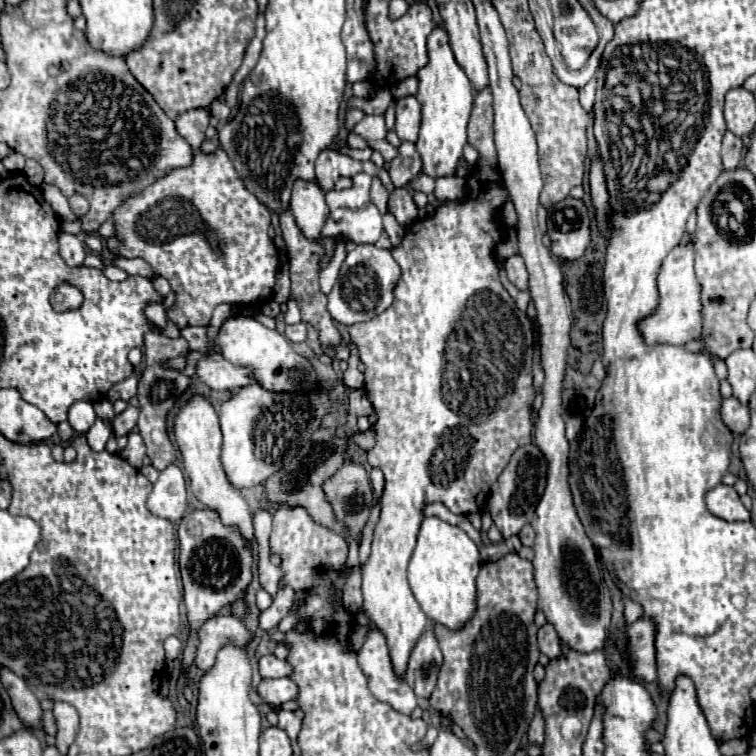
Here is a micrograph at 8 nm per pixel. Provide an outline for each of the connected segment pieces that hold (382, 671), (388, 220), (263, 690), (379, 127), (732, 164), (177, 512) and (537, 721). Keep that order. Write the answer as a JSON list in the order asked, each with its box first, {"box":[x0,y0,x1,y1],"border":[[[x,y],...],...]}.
[{"box":[358,627,416,715],"border":[[[372,627],[358,651],[358,665],[368,679],[368,689],[378,701],[386,701],[394,711],[410,715],[416,707],[414,691],[400,679],[390,663],[384,635]]]},{"box":[384,211,404,247],"border":[[[386,211],[386,215],[384,215],[384,229],[392,241],[392,247],[398,247],[398,241],[402,239],[402,233],[404,233],[404,227],[396,221],[396,217],[390,211]]]},{"box":[258,679,298,705],"border":[[[264,679],[258,687],[260,697],[268,703],[268,705],[282,705],[286,701],[292,701],[298,697],[298,685],[290,679]]]},{"box":[352,115,398,162],"border":[[[366,115],[352,129],[352,133],[356,133],[356,135],[366,139],[368,147],[380,152],[386,162],[392,161],[398,155],[398,151],[386,141],[384,115]]]},{"box":[722,131,742,171],"border":[[[728,131],[724,135],[724,139],[722,139],[722,163],[724,163],[724,169],[726,171],[736,169],[740,159],[742,159],[742,139]]]},{"box":[146,465,186,523],"border":[[[168,465],[164,471],[160,471],[160,477],[148,495],[146,507],[152,515],[168,519],[172,523],[184,517],[186,483],[184,483],[182,471],[176,465]]]},{"box":[528,711,544,745],"border":[[[536,711],[532,723],[530,723],[530,729],[528,729],[528,741],[530,743],[538,743],[542,745],[544,741],[544,717],[540,711]]]}]

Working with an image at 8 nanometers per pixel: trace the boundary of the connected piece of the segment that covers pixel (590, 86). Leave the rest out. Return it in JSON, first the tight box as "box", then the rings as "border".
{"box":[580,79,596,111],"border":[[[590,79],[582,89],[580,89],[580,105],[586,111],[592,111],[595,103],[596,79]]]}

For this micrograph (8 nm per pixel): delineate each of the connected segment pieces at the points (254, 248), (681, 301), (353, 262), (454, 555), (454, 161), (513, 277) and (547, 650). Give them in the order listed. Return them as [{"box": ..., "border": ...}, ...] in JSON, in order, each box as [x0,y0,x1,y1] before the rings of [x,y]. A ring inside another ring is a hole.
[{"box":[106,149,280,329],"border":[[[222,149],[208,155],[208,169],[204,169],[204,157],[194,159],[194,171],[190,179],[190,167],[174,169],[142,193],[126,199],[114,215],[116,237],[106,241],[114,257],[140,257],[148,261],[156,275],[168,279],[176,293],[174,305],[166,311],[166,317],[180,329],[190,325],[208,325],[212,311],[220,303],[228,305],[262,305],[272,299],[276,271],[280,265],[278,251],[270,243],[270,213],[268,209],[242,185],[234,165]]]},{"box":[638,245,702,345],"border":[[[694,245],[686,247],[674,247],[668,257],[662,261],[660,273],[658,273],[658,305],[654,313],[640,319],[638,331],[646,345],[684,345],[688,341],[698,339],[698,333],[702,331],[702,319],[700,319],[700,301],[698,301],[698,281],[694,275]]]},{"box":[328,245,400,325],"border":[[[356,245],[340,267],[338,281],[328,295],[328,311],[334,321],[342,325],[354,325],[370,321],[372,317],[386,311],[394,301],[394,287],[400,279],[400,265],[394,261],[388,249],[378,249],[374,245]]]},{"box":[408,517,482,629],"border":[[[424,517],[420,523],[418,543],[408,565],[408,581],[426,617],[432,619],[434,623],[446,625],[448,629],[462,629],[466,621],[470,621],[476,609],[476,575],[480,571],[480,565],[482,561],[480,561],[478,545],[468,537],[464,529],[460,529],[458,525],[450,525],[438,517]]]},{"box":[416,25,474,177],"border":[[[438,25],[428,35],[426,49],[428,63],[416,73],[418,77],[416,99],[422,105],[422,125],[416,147],[424,163],[422,171],[428,173],[430,177],[444,177],[454,175],[462,161],[462,149],[466,145],[466,127],[474,103],[474,93],[464,69],[454,59],[454,53],[448,43],[448,33],[442,25]]]},{"box":[506,255,528,291],"border":[[[514,255],[510,259],[506,259],[506,273],[508,273],[508,279],[510,283],[514,283],[520,291],[526,291],[528,289],[528,271],[524,267],[524,261],[520,255]]]},{"box":[538,623,562,659],"border":[[[546,623],[540,631],[538,631],[538,645],[540,645],[540,651],[544,655],[548,655],[550,659],[558,658],[562,656],[562,647],[560,647],[560,639],[554,631],[554,627],[550,623]]]}]

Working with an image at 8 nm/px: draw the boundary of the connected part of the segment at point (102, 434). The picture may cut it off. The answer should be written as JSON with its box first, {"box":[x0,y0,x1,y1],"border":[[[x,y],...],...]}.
{"box":[86,417,110,451],"border":[[[98,417],[94,421],[94,425],[90,427],[90,431],[86,433],[86,439],[88,439],[88,443],[90,443],[90,447],[94,451],[102,451],[106,441],[108,441],[108,433],[110,433],[110,425],[104,419]]]}

